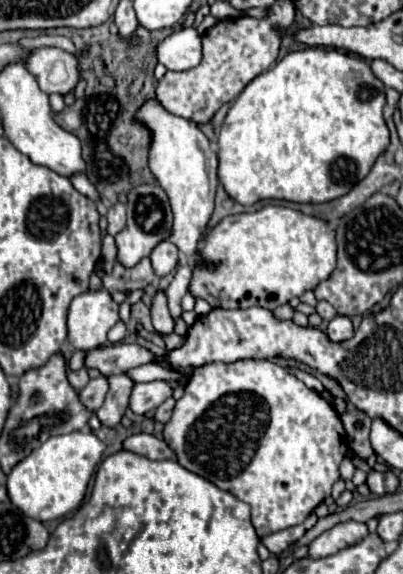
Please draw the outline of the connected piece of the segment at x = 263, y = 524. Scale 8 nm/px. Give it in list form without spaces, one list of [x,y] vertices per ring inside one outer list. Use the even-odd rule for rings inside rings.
[[[242,359],[242,361],[234,361],[234,363],[210,363],[204,367],[198,367],[192,371],[184,397],[176,401],[176,407],[172,411],[172,419],[166,423],[164,427],[164,441],[168,443],[168,447],[176,453],[178,463],[182,467],[186,467],[188,471],[212,481],[216,487],[230,491],[234,497],[238,497],[240,501],[248,503],[252,507],[252,525],[258,533],[258,537],[266,537],[270,533],[282,531],[286,527],[294,527],[300,525],[326,497],[330,497],[330,489],[332,483],[338,481],[340,473],[338,473],[338,465],[344,459],[346,451],[348,451],[348,435],[344,431],[344,425],[338,417],[338,413],[332,409],[332,405],[314,389],[308,389],[300,379],[296,379],[294,375],[286,373],[280,365],[262,359],[262,361],[254,361],[254,359]]]

